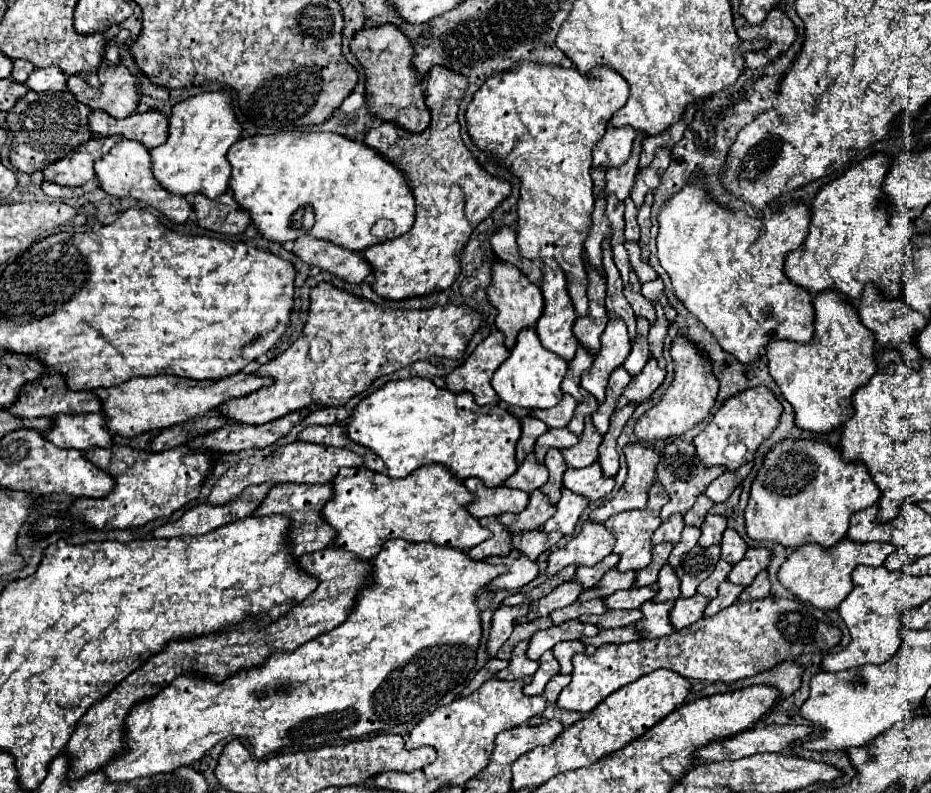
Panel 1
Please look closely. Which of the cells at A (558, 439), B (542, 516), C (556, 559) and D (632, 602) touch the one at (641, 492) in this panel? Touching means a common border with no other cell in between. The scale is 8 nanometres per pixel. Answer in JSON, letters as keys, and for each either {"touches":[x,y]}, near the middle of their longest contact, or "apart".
{"A":"apart","B":"apart","C":{"touches":[596,520]},"D":"apart"}

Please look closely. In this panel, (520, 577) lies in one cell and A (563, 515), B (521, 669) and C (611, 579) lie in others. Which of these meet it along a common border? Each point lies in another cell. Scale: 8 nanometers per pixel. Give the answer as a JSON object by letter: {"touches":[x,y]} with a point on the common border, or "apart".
{"A":"apart","B":"apart","C":"apart"}

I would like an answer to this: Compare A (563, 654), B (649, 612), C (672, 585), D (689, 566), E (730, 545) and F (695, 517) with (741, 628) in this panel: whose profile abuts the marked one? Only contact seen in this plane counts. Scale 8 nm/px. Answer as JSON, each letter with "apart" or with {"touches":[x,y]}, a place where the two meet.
{"A":{"touches":[580,653]},"B":{"touches":[660,636]},"C":"apart","D":"apart","E":"apart","F":"apart"}

